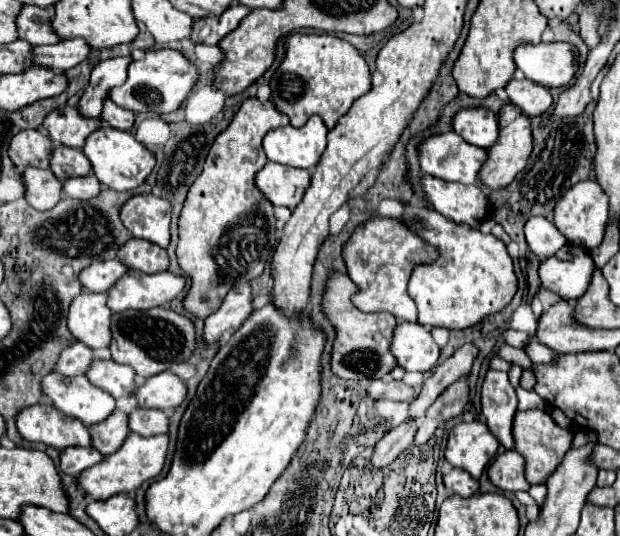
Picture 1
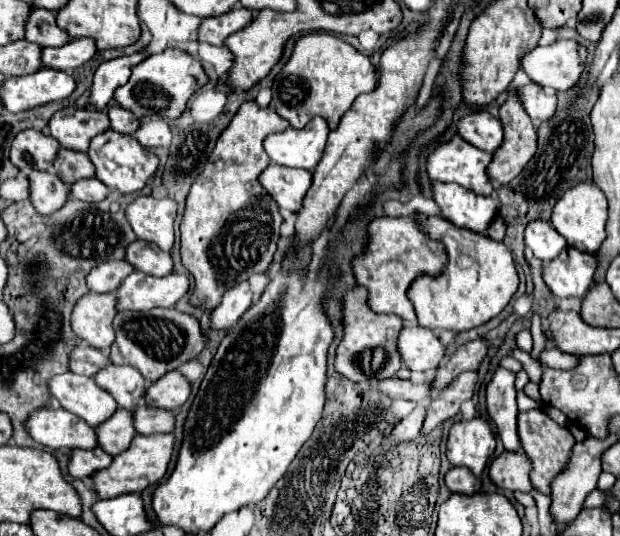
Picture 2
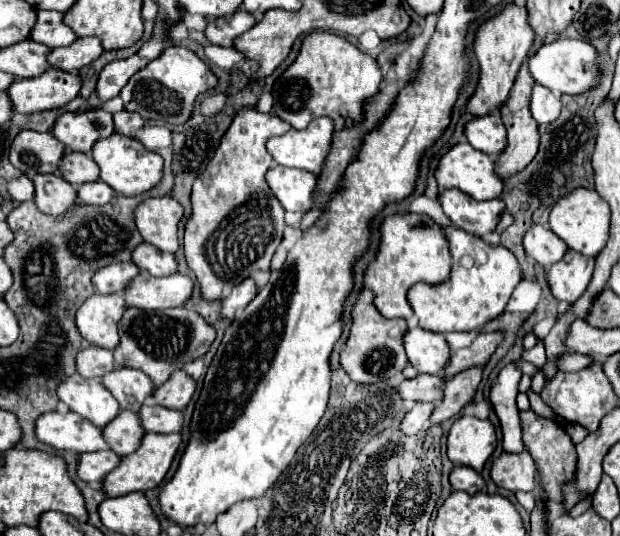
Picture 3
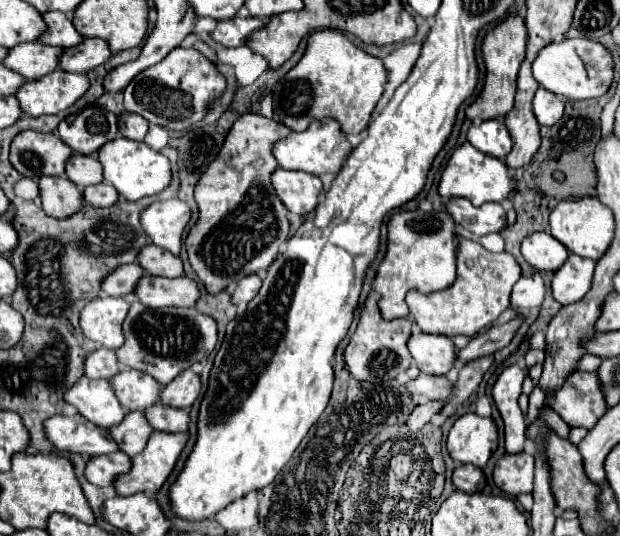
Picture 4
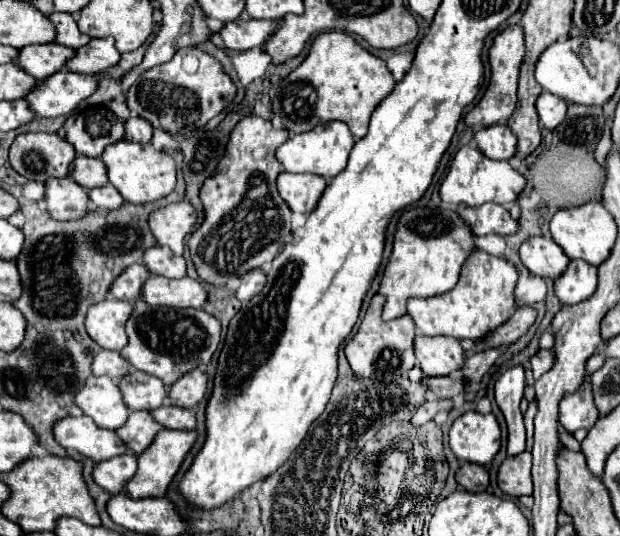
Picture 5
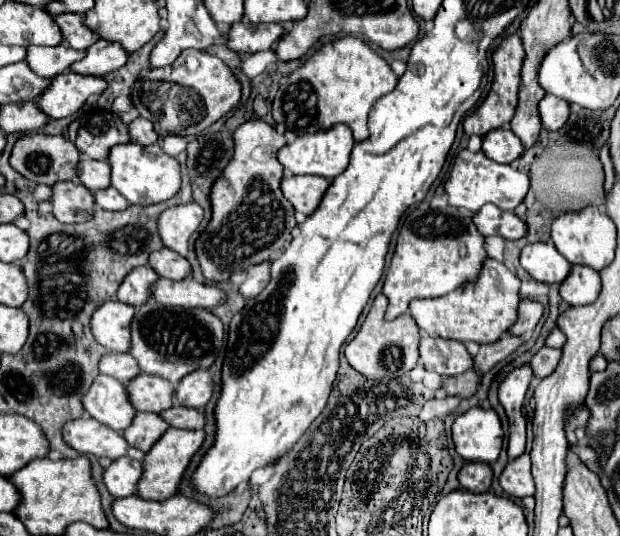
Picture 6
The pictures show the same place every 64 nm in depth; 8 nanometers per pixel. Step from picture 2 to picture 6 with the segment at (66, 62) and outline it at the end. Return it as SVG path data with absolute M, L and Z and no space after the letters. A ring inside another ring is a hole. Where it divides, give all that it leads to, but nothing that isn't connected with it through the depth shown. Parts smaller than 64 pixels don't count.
M98 40L86 50L86 58L72 64L72 72L76 74L92 74L106 76L128 62L128 52L124 52L122 44L110 40Z

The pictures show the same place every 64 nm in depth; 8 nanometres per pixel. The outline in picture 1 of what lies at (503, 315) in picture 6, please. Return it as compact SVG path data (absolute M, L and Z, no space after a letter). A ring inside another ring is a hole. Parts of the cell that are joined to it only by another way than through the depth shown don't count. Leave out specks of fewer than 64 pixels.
M406 204L402 220L412 232L440 250L440 258L434 264L414 268L408 284L408 294L418 306L418 322L422 326L470 328L486 316L500 312L514 298L518 280L502 240L466 224L454 224L432 208Z

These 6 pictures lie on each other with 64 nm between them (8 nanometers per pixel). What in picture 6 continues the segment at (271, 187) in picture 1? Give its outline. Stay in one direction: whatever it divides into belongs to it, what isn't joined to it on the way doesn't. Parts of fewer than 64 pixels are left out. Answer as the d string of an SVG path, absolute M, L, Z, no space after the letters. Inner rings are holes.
M286 174L282 178L282 192L292 202L298 212L310 216L322 202L330 182L320 176L294 176Z

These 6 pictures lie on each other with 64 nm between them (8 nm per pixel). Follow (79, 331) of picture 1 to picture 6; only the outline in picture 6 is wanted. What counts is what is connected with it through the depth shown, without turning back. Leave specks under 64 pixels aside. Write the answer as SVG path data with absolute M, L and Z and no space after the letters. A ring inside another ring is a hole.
M108 300L92 314L92 334L110 352L128 352L130 324L136 310L124 302Z

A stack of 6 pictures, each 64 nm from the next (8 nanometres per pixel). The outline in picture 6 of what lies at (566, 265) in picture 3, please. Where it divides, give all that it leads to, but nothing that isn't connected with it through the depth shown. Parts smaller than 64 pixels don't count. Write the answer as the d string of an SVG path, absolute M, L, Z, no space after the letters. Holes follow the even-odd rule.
M572 266L570 276L560 284L560 296L570 306L592 304L600 294L600 276L588 266Z

